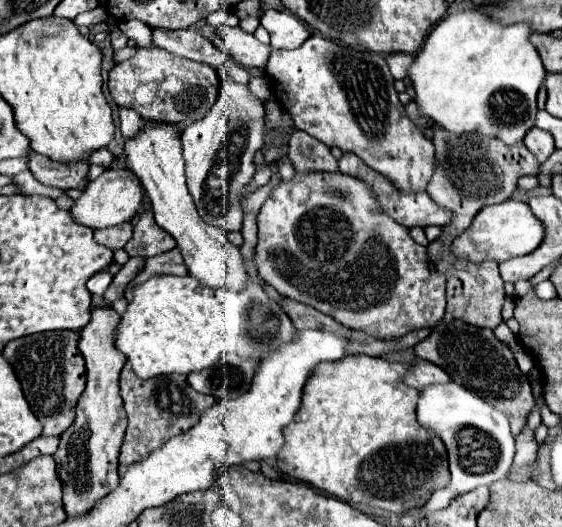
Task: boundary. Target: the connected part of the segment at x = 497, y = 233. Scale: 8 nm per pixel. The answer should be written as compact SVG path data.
M505 200L495 206L485 206L473 220L471 228L467 228L461 236L453 240L453 254L459 258L469 258L471 262L481 262L481 260L495 260L495 262L505 262L515 256L525 256L533 252L545 236L543 222L535 220L535 214L525 202L517 200Z

